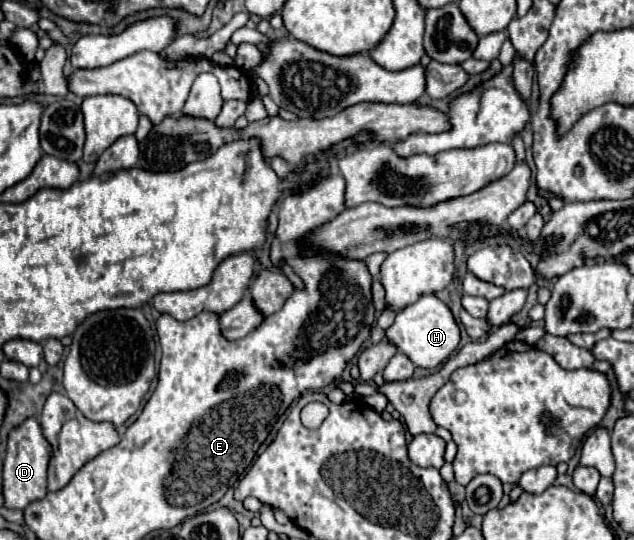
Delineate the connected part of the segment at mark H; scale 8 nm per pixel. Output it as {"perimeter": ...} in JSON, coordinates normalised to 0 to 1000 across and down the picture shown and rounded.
{"perimeter":[[[667,546],[661,557],[629,576],[623,598],[607,613],[607,620],[632,654],[639,654],[658,680],[667,683],[686,683],[689,676],[702,672],[727,628],[727,613],[711,572],[686,546]]]}

